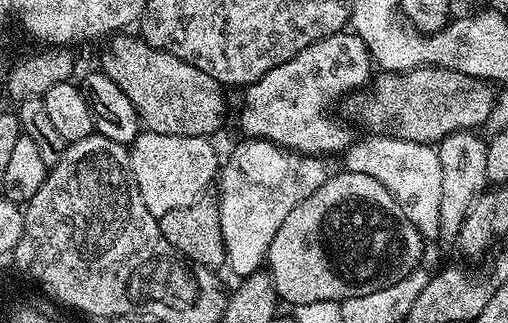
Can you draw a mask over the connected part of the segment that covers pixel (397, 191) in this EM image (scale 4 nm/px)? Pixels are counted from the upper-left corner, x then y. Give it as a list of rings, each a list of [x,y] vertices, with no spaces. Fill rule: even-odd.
[[[375,133],[369,134],[367,137],[369,139],[357,138],[352,146],[343,152],[343,170],[366,173],[366,177],[374,177],[374,181],[380,181],[382,185],[386,185],[386,189],[390,189],[390,193],[399,201],[401,207],[409,212],[416,211],[416,215],[411,216],[411,221],[420,230],[425,240],[435,240],[440,233],[440,206],[442,205],[442,165],[438,165],[436,147],[405,139],[391,139],[388,135]]]

